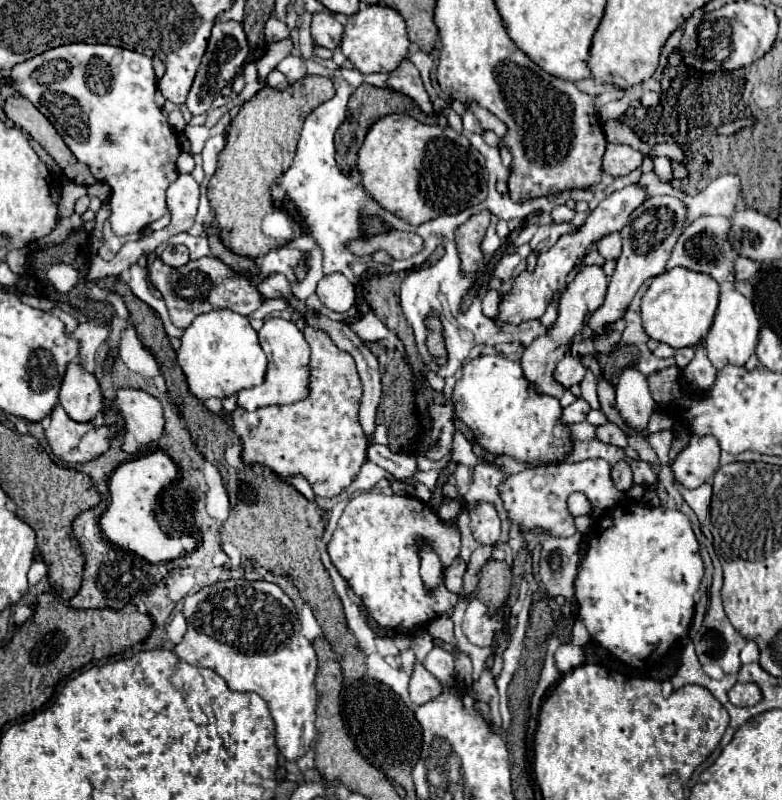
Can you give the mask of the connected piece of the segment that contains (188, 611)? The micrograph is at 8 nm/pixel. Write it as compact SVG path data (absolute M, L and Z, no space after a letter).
M247 579L219 581L209 587L203 587L195 595L185 597L183 615L187 619L187 633L183 641L175 645L173 651L191 665L213 669L217 675L221 675L227 681L227 687L231 691L241 691L241 693L253 691L259 697L263 697L275 721L277 729L275 739L279 753L287 761L297 761L299 757L303 757L317 735L313 725L316 720L317 657L311 643L301 633L301 623L297 619L295 605L281 591L281 587L267 581L247 581Z

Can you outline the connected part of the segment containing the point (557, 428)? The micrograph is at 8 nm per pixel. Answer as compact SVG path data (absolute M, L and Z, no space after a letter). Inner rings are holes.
M481 355L477 359L471 359L463 367L463 377L457 381L451 399L455 405L455 415L473 431L473 435L477 433L477 443L493 455L511 455L523 463L531 463L531 461L553 463L571 449L569 429L559 419L561 417L559 401L553 397L537 395L531 389L531 385L525 381L521 365L509 361L503 355Z

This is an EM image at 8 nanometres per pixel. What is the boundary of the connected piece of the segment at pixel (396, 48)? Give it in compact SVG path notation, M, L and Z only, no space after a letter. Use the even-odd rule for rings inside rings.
M361 5L355 15L347 17L341 51L361 73L391 73L391 69L407 57L409 43L405 21L395 9L383 5Z

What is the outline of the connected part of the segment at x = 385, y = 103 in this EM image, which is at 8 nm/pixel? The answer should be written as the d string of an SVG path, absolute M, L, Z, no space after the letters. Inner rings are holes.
M361 85L353 95L351 95L351 101L349 101L349 109L347 109L347 119L345 123L341 125L341 133L339 133L339 141L343 141L345 145L349 145L347 149L349 151L339 151L339 159L341 159L341 165L351 165L351 161L357 159L357 147L359 147L359 141L365 139L365 133L369 131L369 127L379 121L381 117L385 115L391 115L391 113L405 113L405 115L411 115L413 119L421 121L421 123L427 123L427 125L433 125L433 123L443 123L439 115L427 115L419 109L419 105L415 105L415 101L411 101L405 93L399 93L395 89L379 89L379 87L373 87L373 85Z

